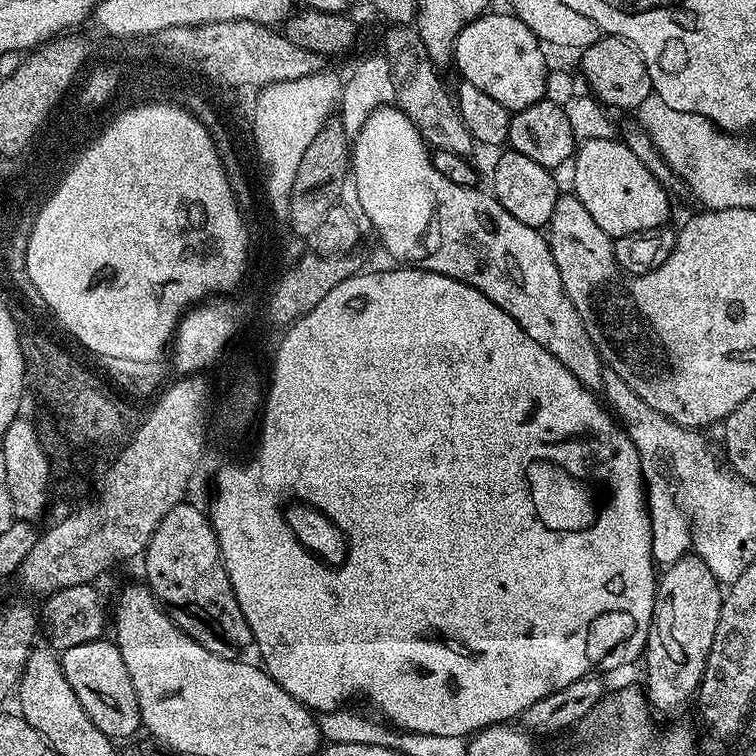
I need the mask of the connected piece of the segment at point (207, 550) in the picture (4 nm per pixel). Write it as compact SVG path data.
M181 502L162 518L162 522L154 530L142 557L146 587L160 601L170 619L182 629L194 642L206 646L214 654L227 660L235 660L245 655L247 648L253 647L252 631L242 614L242 606L238 606L238 598L230 586L230 578L224 569L220 557L220 547L209 513L203 507L196 507L189 502Z

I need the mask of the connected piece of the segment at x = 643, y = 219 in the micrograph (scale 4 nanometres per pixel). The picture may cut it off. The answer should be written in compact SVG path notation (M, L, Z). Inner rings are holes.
M585 139L574 153L571 168L572 184L576 187L573 188L574 195L608 236L615 238L645 232L659 228L667 221L664 219L668 216L670 192L619 139Z

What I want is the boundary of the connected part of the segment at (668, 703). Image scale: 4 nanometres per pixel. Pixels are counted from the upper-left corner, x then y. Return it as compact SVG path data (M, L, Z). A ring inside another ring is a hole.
M686 555L678 558L666 570L659 573L656 582L656 601L654 614L648 631L648 641L644 647L642 665L644 676L648 679L646 695L651 711L657 717L676 716L684 708L684 703L697 695L706 670L706 658L710 658L710 645L714 642L714 630L718 630L718 614L722 610L724 592L719 580L710 574L710 566L702 558Z

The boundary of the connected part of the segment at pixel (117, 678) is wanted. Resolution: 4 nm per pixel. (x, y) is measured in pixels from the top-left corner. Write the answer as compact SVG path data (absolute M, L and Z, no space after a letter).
M101 638L94 642L82 642L82 646L70 646L63 649L59 661L61 670L66 674L66 682L70 682L70 690L74 690L74 698L82 702L82 710L86 710L90 722L94 722L102 734L121 742L136 731L141 731L134 682L130 682L126 662L122 662L122 654L115 642Z

